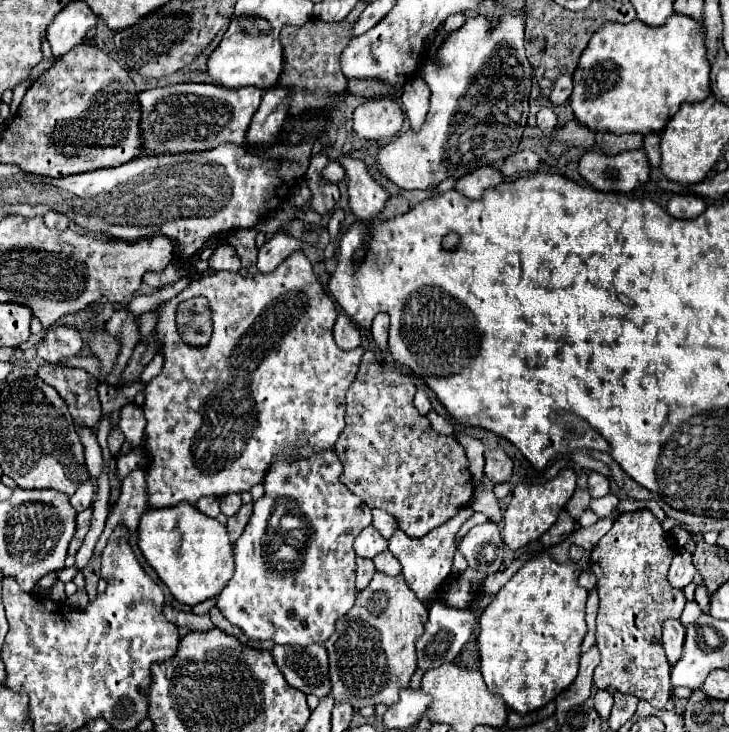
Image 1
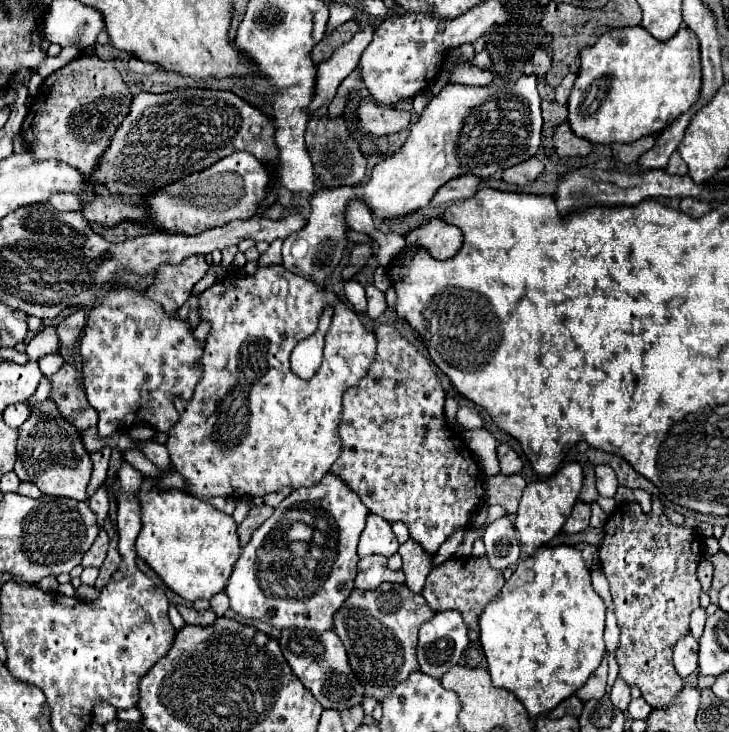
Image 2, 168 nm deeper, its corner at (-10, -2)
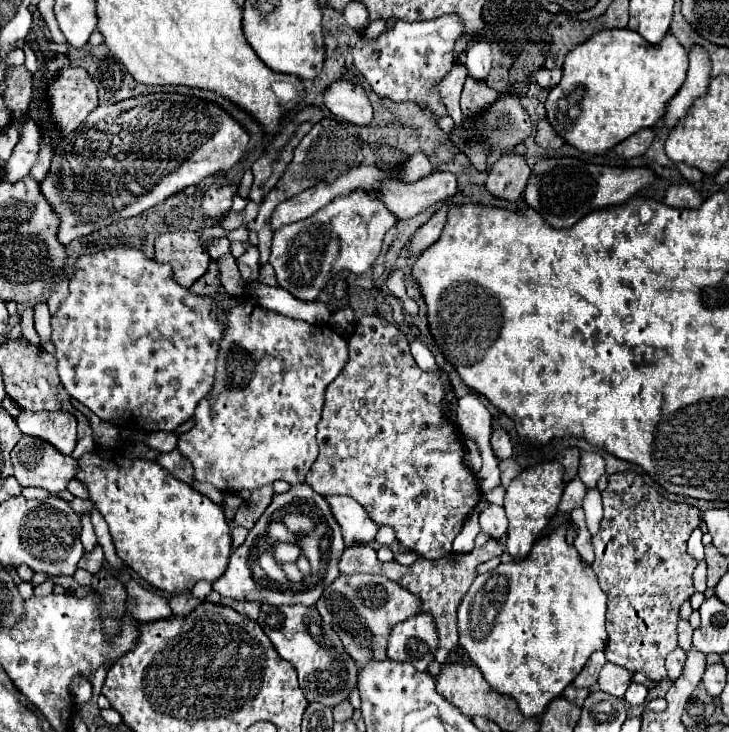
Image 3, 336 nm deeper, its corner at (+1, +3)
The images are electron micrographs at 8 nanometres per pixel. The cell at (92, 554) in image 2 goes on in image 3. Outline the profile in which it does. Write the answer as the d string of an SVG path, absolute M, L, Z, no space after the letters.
M96 545L90 553L84 553L78 561L78 569L86 569L90 573L96 573L104 565L104 551L100 545Z

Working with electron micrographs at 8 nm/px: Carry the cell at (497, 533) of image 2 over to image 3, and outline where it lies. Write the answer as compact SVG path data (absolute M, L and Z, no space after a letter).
M490 505L480 513L480 531L486 533L490 539L500 541L506 535L506 527L508 527L508 521L502 507Z

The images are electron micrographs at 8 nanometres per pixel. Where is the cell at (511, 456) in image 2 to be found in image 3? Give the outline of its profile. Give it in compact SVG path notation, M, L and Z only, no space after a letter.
M494 429L490 443L492 443L492 451L498 461L512 457L512 443L510 443L510 437L504 429Z

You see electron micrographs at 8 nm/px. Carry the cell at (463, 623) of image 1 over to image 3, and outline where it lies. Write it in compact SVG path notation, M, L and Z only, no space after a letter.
M418 613L392 629L388 641L388 657L400 663L412 663L420 671L428 671L438 649L436 619L430 613Z

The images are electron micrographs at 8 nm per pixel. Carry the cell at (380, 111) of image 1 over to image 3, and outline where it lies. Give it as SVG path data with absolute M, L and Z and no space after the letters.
M344 79L334 81L324 97L326 107L338 119L354 125L368 125L372 121L372 105L362 85L352 85Z

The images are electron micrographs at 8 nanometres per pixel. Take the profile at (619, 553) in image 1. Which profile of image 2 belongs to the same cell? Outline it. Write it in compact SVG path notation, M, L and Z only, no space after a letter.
M653 496L653 516L647 516L637 502L627 502L615 510L605 524L605 538L601 542L599 556L611 586L617 624L621 630L621 646L615 654L619 676L629 686L637 686L651 706L671 704L677 692L683 688L683 680L673 668L673 644L679 640L679 636L687 636L689 616L695 608L699 608L701 586L697 580L697 566L701 562L701 554L703 548L695 524L673 524L657 496Z

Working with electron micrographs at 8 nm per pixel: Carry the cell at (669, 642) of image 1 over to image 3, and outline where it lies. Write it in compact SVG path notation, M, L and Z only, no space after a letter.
M676 647L668 657L666 657L666 669L668 669L668 679L678 679L680 673L682 673L682 667L684 667L684 661L686 661L686 651Z

